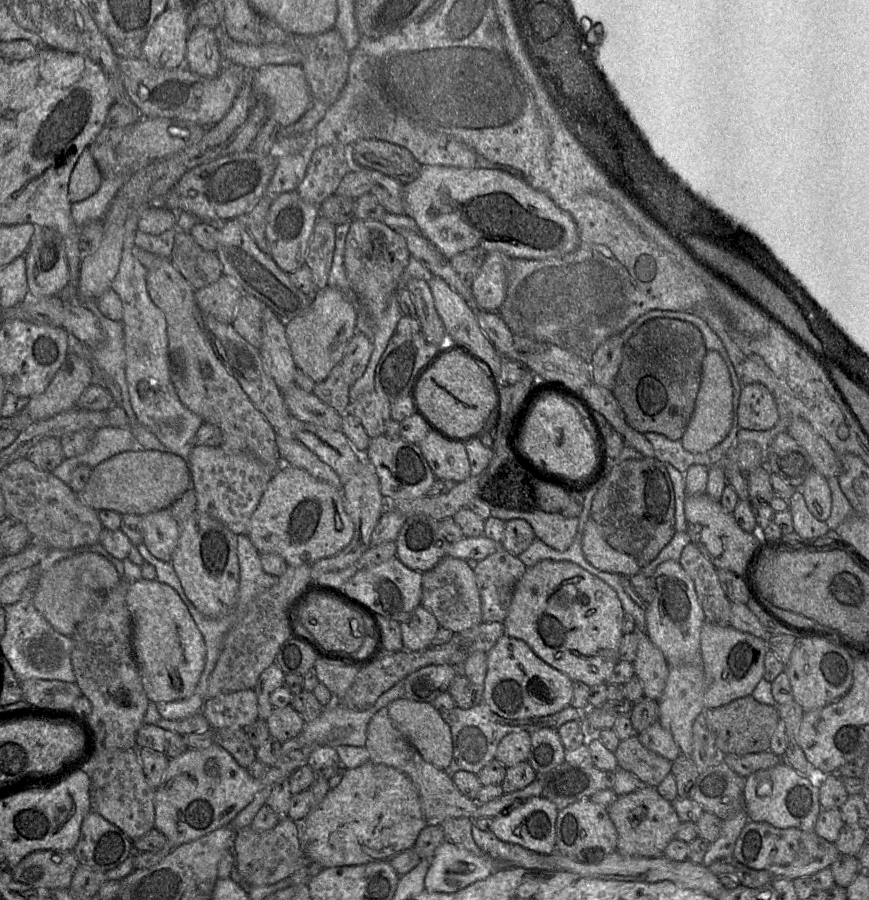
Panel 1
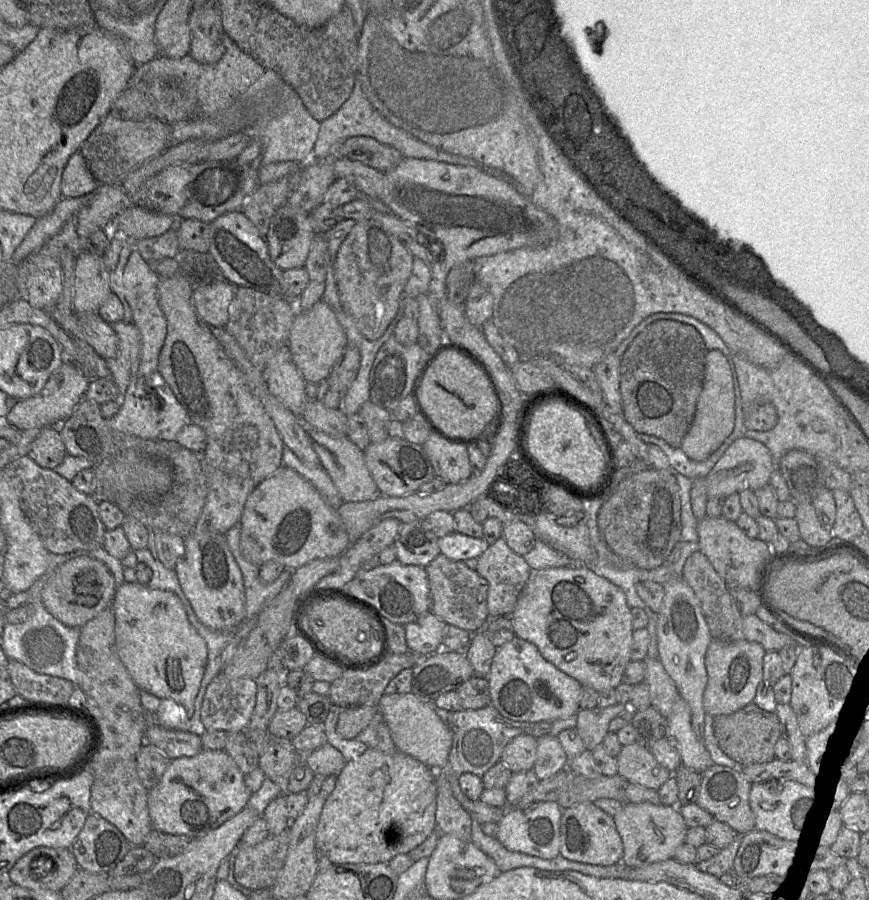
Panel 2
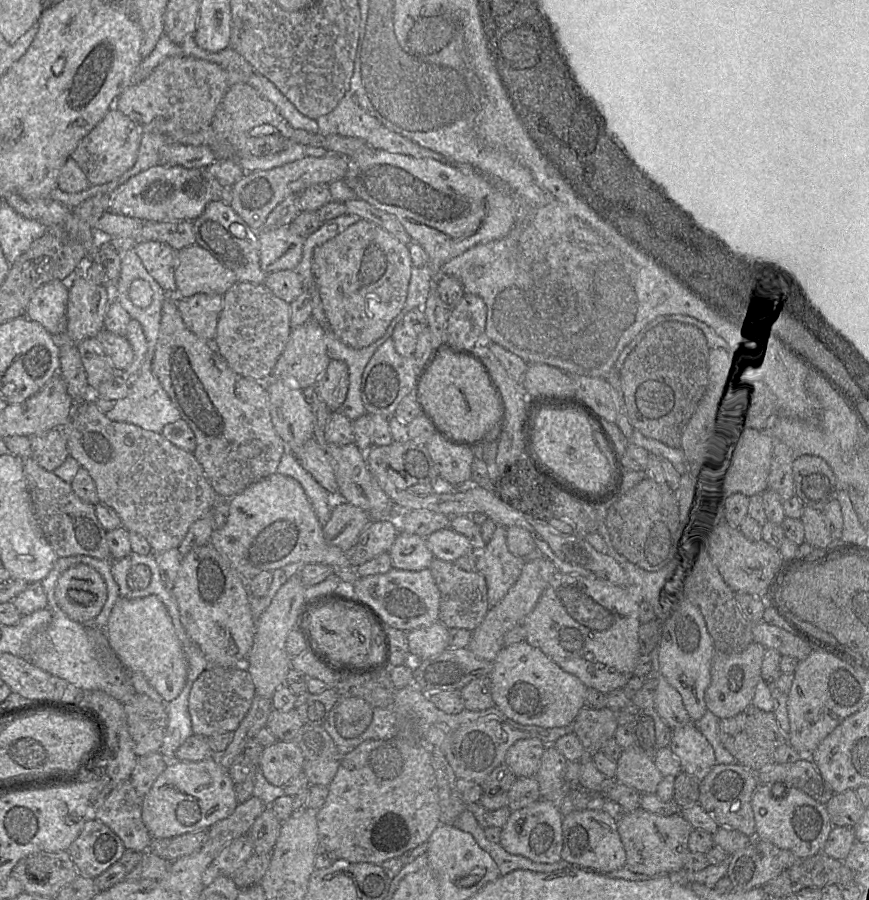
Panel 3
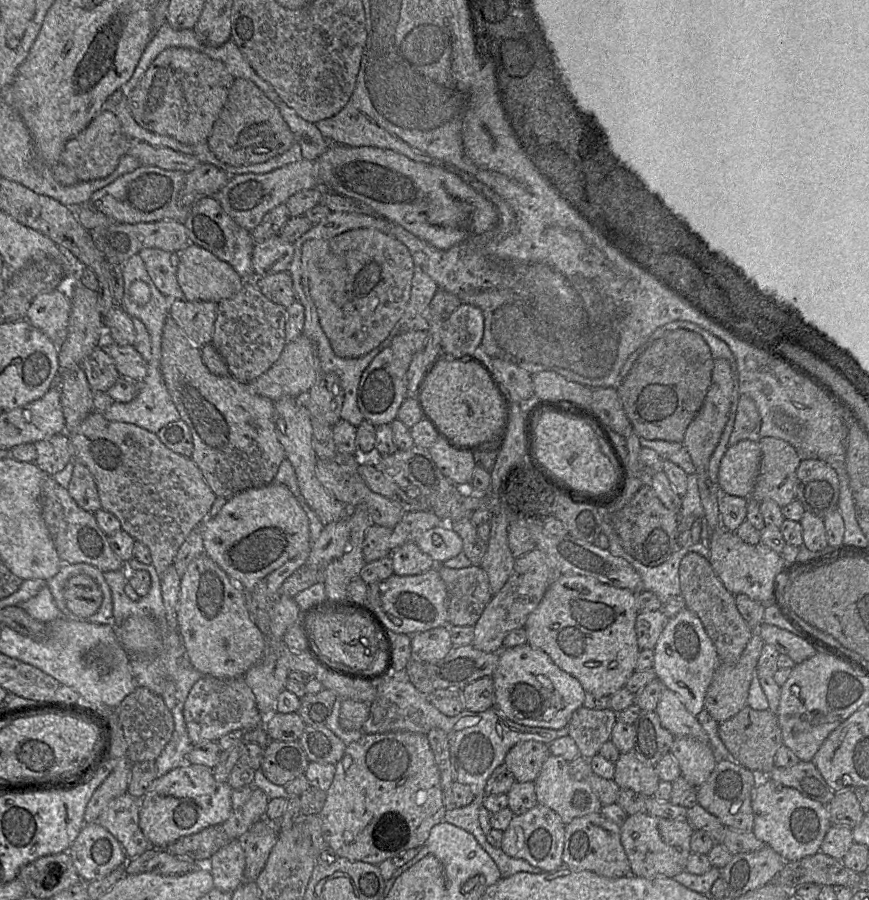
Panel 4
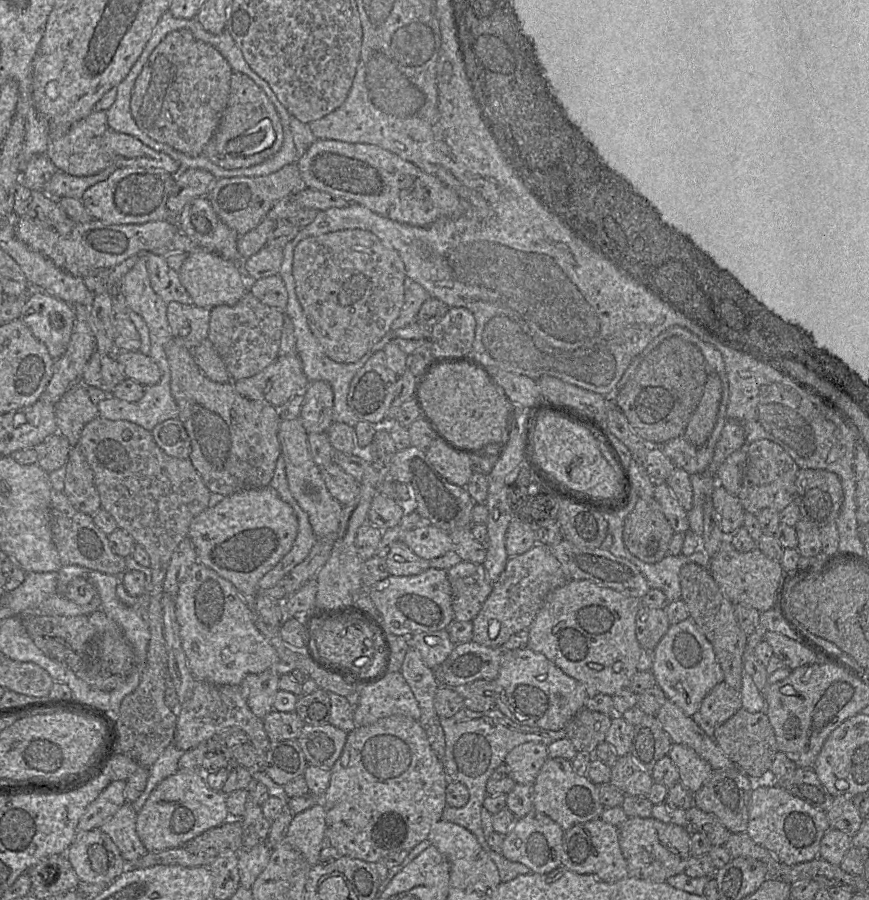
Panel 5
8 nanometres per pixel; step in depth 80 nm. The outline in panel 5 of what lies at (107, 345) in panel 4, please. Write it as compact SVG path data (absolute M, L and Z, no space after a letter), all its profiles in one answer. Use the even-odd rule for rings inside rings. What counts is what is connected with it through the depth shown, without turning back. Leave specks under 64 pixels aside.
M115 351L114 357L126 378L130 378L142 386L157 383L161 372L149 355L138 351Z

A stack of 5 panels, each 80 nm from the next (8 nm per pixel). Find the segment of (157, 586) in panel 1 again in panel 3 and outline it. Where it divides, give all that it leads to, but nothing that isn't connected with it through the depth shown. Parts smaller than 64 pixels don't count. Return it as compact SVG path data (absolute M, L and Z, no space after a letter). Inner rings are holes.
M155 595L143 598L119 597L111 612L106 634L111 648L128 672L141 673L162 696L165 703L176 699L187 678L187 660L172 619Z

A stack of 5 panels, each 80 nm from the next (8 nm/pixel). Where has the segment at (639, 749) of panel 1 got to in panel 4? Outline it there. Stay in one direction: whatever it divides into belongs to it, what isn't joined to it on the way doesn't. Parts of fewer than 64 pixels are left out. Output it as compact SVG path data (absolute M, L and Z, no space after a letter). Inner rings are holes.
M632 751L620 753L614 764L613 780L620 789L630 789L647 797L653 796L660 782L655 766L643 763Z

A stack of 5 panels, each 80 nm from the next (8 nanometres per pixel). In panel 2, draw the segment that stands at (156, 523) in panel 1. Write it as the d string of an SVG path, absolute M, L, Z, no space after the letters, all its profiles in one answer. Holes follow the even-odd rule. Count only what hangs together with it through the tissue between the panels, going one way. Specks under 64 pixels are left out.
M150 532L147 547L166 568L174 569L185 553L184 538L166 532Z

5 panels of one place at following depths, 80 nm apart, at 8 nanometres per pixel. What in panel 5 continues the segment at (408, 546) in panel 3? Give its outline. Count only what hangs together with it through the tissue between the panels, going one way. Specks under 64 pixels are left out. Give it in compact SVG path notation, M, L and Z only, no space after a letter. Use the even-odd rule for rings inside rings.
M402 541L394 543L385 557L387 569L392 576L413 576L430 567L429 560L416 555Z

